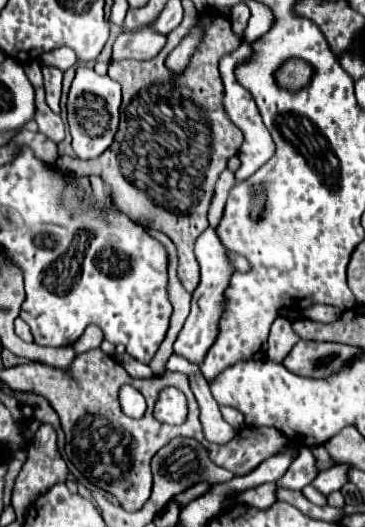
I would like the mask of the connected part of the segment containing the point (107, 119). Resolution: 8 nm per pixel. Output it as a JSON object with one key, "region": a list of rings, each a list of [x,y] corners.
{"region":[[[78,66],[74,82],[68,94],[68,124],[72,134],[72,148],[80,160],[98,158],[106,152],[118,130],[118,110],[120,110],[120,84],[108,76],[98,76],[88,66]]]}

